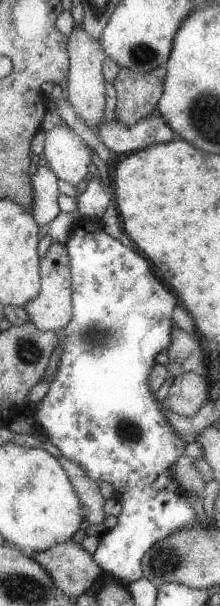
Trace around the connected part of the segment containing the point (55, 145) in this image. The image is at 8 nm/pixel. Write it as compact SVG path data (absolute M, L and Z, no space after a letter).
M64 122L45 132L45 163L57 179L70 186L75 186L86 177L91 161L90 151L87 143Z

